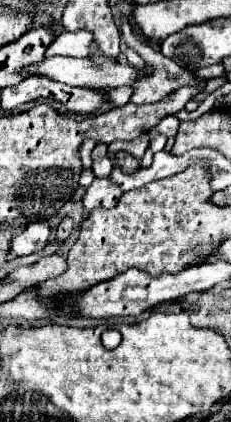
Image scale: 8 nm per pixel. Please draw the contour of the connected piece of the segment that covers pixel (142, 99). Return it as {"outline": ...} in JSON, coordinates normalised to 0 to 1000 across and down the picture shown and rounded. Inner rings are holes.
{"outline":[[[554,43],[528,47],[528,85],[537,85],[545,109],[580,114],[623,137],[632,152],[667,152],[667,171],[649,180],[632,180],[632,190],[597,190],[597,199],[580,199],[580,227],[563,232],[563,242],[580,242],[580,246],[684,242],[710,227],[727,227],[753,209],[874,194],[874,190],[840,190],[840,180],[823,171],[762,156],[753,142],[719,137],[693,118],[649,109],[615,90],[615,81],[597,81],[580,71],[580,62],[563,57]]]}

